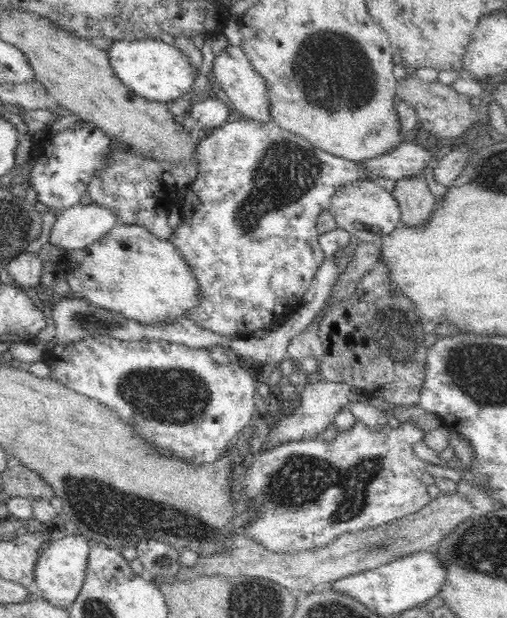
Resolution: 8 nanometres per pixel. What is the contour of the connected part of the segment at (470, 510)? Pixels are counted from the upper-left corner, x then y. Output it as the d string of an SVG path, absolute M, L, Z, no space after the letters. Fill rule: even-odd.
M440 492L435 499L431 499L428 505L416 513L410 513L406 517L375 528L342 534L320 549L270 553L261 545L246 543L240 547L226 549L222 553L200 554L194 566L187 567L182 564L173 579L184 581L184 579L196 579L202 575L223 575L224 577L249 575L278 583L289 589L294 597L302 599L306 594L325 589L330 582L369 569L376 569L378 566L406 555L412 555L412 553L432 549L458 524L462 524L477 512L478 509L474 508L474 505L460 493L448 495Z

